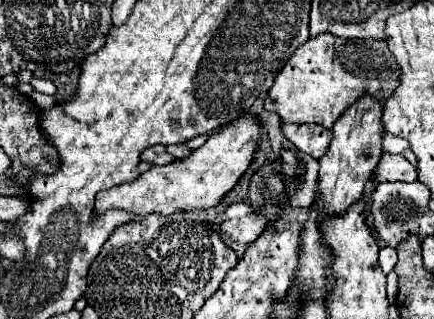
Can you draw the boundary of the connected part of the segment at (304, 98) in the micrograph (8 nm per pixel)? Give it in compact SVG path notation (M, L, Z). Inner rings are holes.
M334 34L312 36L274 80L264 108L276 112L282 122L320 124L332 128L334 122L360 98L372 96L382 108L400 84L400 66L384 40L378 38L336 38Z

